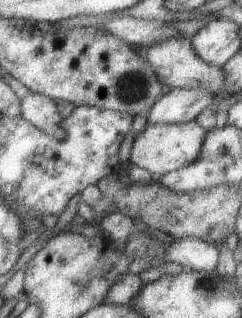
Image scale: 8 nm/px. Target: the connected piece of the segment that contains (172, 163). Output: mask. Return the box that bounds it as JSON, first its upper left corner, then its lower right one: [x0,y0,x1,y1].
[130,120,207,178]

